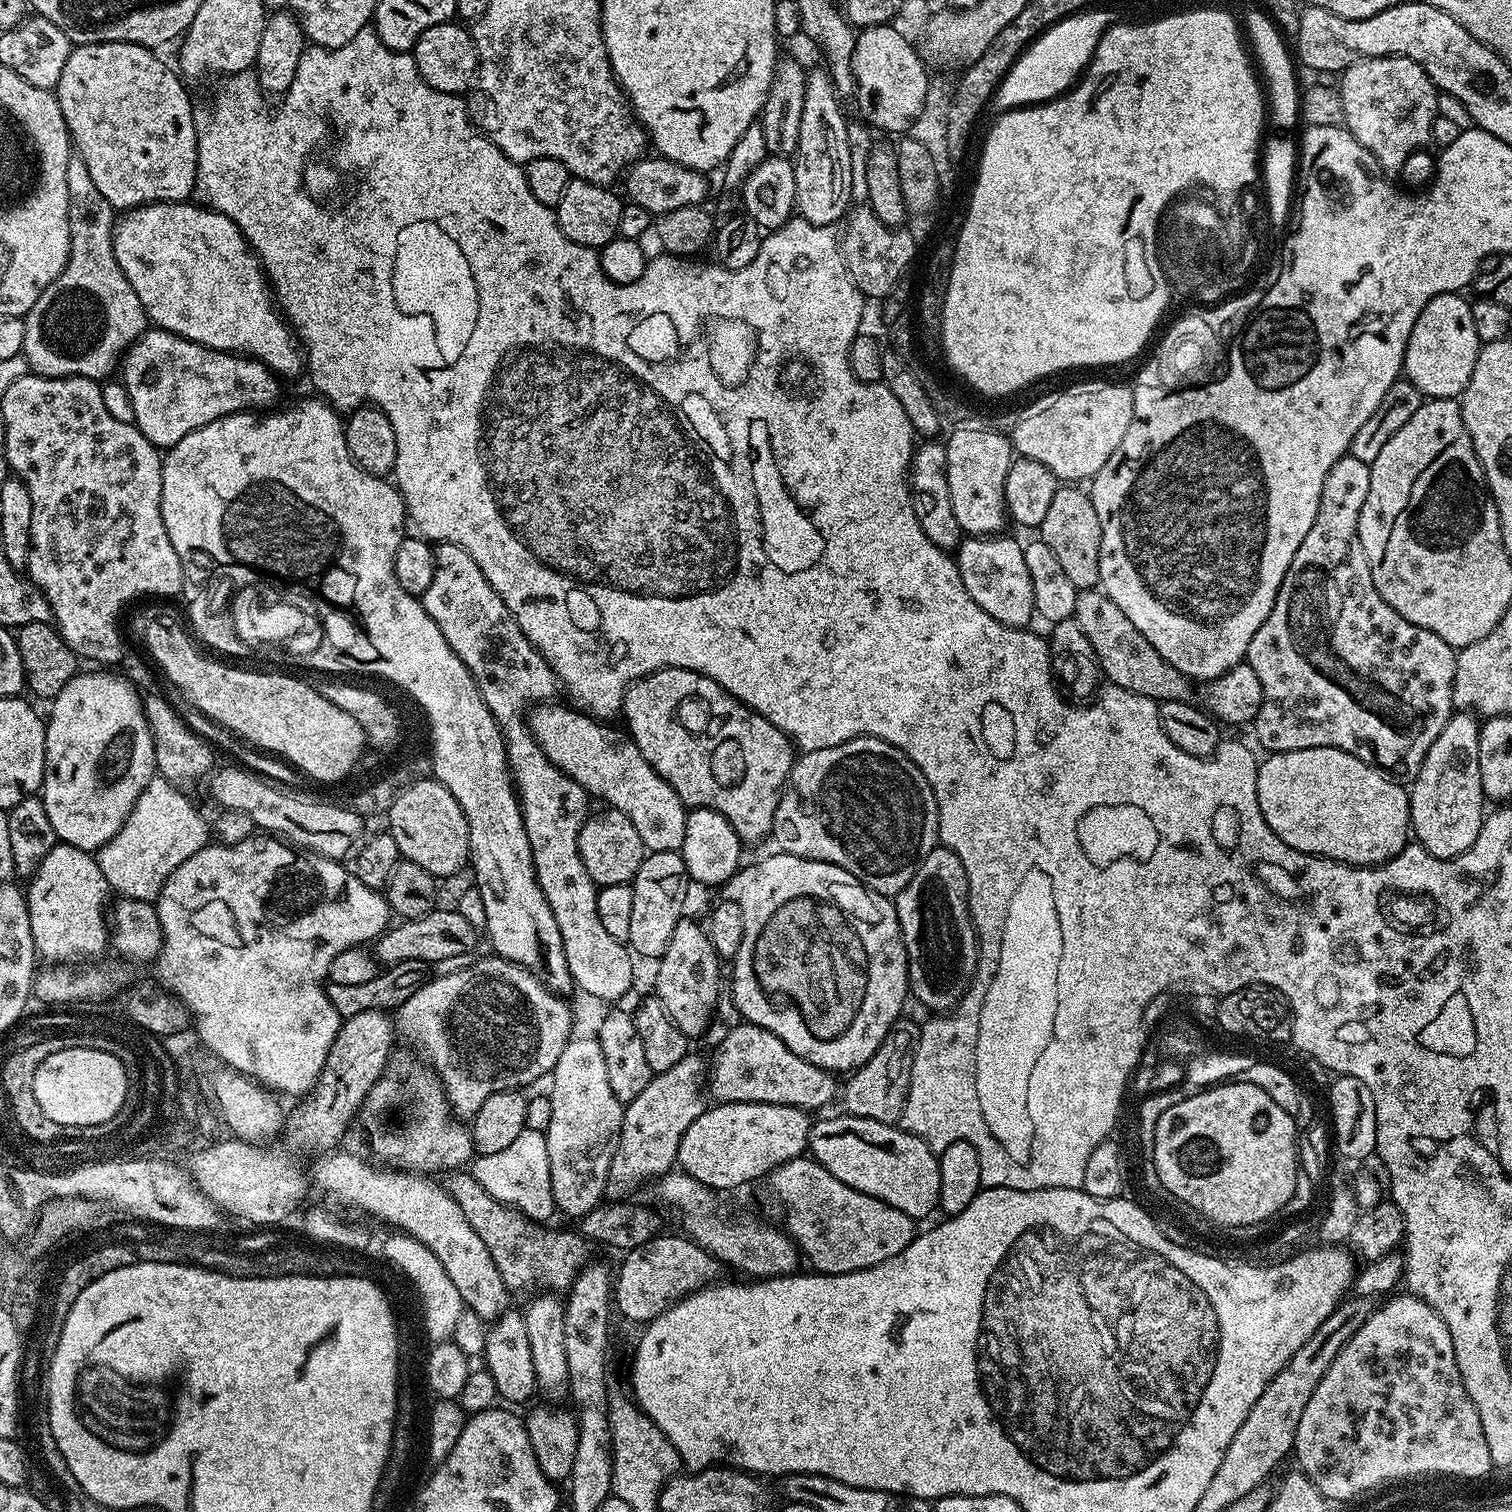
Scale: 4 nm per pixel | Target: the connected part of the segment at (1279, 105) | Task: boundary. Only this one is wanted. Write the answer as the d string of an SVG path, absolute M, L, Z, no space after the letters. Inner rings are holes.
M1261 7L1250 9L1244 16L1242 16L1242 26L1246 35L1246 40L1251 50L1253 59L1256 61L1256 66L1264 83L1266 91L1267 103L1276 108L1276 124L1280 124L1280 128L1288 128L1289 132L1284 132L1284 136L1293 136L1289 140L1272 140L1272 148L1268 148L1268 166L1272 170L1272 174L1268 172L1267 191L1265 197L1265 211L1267 221L1271 225L1276 225L1282 220L1280 216L1276 216L1276 192L1274 186L1286 186L1286 192L1295 190L1295 178L1297 176L1297 161L1298 161L1298 144L1295 140L1294 133L1299 123L1300 115L1300 85L1296 80L1296 67L1293 55L1291 54L1289 45L1286 46L1287 41L1280 33L1276 23L1272 20L1267 12ZM1276 160L1276 170L1274 170L1274 162ZM1270 176L1274 176L1274 180L1270 180Z

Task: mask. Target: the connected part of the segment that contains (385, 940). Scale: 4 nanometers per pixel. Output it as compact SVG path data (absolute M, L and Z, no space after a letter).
M451 907L443 908L413 920L404 920L397 928L392 926L381 932L374 944L375 959L384 966L414 961L420 966L426 965L425 963L434 966L440 959L451 958L463 952L471 953L475 949L478 930L458 911Z

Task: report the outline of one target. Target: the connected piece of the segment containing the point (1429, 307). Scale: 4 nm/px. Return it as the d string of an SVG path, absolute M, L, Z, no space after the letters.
M1447 292L1438 294L1426 302L1422 314L1418 314L1418 322L1414 322L1414 330L1410 330L1410 338L1404 355L1403 375L1428 398L1451 400L1463 393L1470 382L1470 374L1474 374L1476 359L1482 347L1478 333L1474 331L1474 314L1471 303L1463 295Z

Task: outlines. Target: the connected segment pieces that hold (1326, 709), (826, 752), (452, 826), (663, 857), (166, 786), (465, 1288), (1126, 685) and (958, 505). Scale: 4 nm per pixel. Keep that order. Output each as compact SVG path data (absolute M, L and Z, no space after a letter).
M1352 455L1338 458L1338 462L1334 462L1334 466L1330 466L1330 474L1326 474L1326 482L1322 482L1322 498L1318 506L1318 514L1314 518L1314 526L1310 526L1306 538L1302 538L1302 546L1298 546L1298 554L1294 554L1294 562L1290 562L1290 566L1286 570L1286 578L1282 582L1282 586L1276 595L1274 606L1270 610L1270 614L1266 618L1266 622L1262 622L1262 626L1258 626L1258 634L1254 634L1254 638L1248 647L1246 663L1254 670L1254 674L1258 674L1258 682L1262 682L1262 706L1258 710L1254 721L1254 727L1257 732L1256 743L1260 748L1264 747L1265 753L1289 752L1290 750L1298 750L1299 748L1337 748L1343 752L1349 752L1357 756L1362 762L1367 764L1375 764L1381 772L1391 774L1396 778L1404 778L1400 776L1408 776L1407 778L1415 778L1418 770L1422 766L1422 762L1426 758L1426 754L1430 750L1430 746L1434 746L1434 738L1438 738L1438 734L1442 734L1442 726L1446 726L1446 722L1452 717L1454 705L1452 703L1452 683L1454 682L1454 674L1456 673L1456 653L1457 649L1451 648L1446 642L1442 642L1442 638L1438 638L1438 634L1430 634L1430 630L1422 630L1422 626L1414 626L1414 622L1406 622L1406 618L1402 618L1402 614L1398 614L1398 610L1390 607L1382 598L1382 594L1378 594L1378 590L1374 586L1374 578L1370 574L1370 562L1366 558L1366 550L1360 541L1358 534L1358 518L1362 510L1362 502L1366 502L1366 490L1370 490L1370 465L1366 462L1358 462L1358 458Z
M859 736L853 740L843 740L838 746L819 748L795 757L788 775L788 782L780 794L778 810L774 810L774 822L770 836L771 839L776 839L777 845L775 847L781 852L788 852L792 856L801 856L807 860L821 860L827 864L838 866L843 872L854 874L854 878L858 878L864 885L873 888L878 894L895 898L908 885L910 878L914 878L914 874L926 858L926 854L930 854L930 850L937 847L939 831L940 819L936 809L936 799L932 793L930 782L922 774L922 770L918 770L918 766L914 766L911 758L902 754L900 748L890 746L890 742L879 740L873 736Z
M434 778L416 781L401 790L386 813L386 820L386 830L398 842L403 859L418 862L422 870L437 878L452 876L463 868L465 871L470 860L466 814L462 814L462 806L458 806L454 794Z
M678 854L645 855L636 877L630 883L634 894L634 907L630 913L630 934L626 943L637 957L645 956L652 962L659 961L666 946L670 946L674 926L678 926L678 922L685 915L684 899L688 896L690 881L684 860Z
M154 776L136 799L122 830L95 853L108 887L117 897L155 901L166 878L209 843L209 821L204 821L203 814L177 788L164 777Z
M333 1150L315 1161L317 1164L310 1171L310 1180L315 1187L317 1184L322 1191L337 1196L342 1203L385 1220L392 1227L389 1229L422 1242L422 1246L426 1246L426 1250L430 1250L430 1254L442 1262L442 1270L450 1274L450 1282L454 1282L465 1309L469 1313L473 1312L478 1319L491 1322L509 1311L510 1293L502 1282L502 1274L498 1274L498 1266L490 1250L486 1250L486 1242L474 1234L474 1226L466 1222L462 1206L454 1202L445 1187L440 1185L439 1188L430 1181L433 1179L424 1174L385 1170L383 1167L371 1168L354 1153L344 1151Z
M1085 588L1076 594L1076 615L1078 626L1082 626L1082 634L1090 638L1090 646L1094 650L1096 660L1100 664L1103 679L1122 690L1130 690L1139 696L1154 701L1169 700L1170 702L1193 703L1197 699L1193 681L1183 676L1146 638L1142 638L1142 630L1114 606L1111 598L1102 590Z
M988 426L983 428L960 428L946 440L946 478L950 486L950 502L954 505L954 518L958 518L961 533L968 536L991 536L999 533L1006 524L1004 507L1004 487L1006 474L1014 459L1012 441L1007 435L993 432Z

